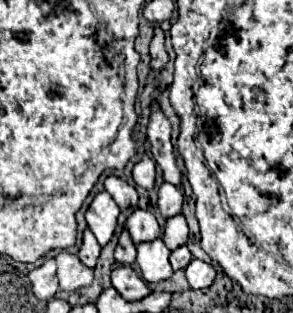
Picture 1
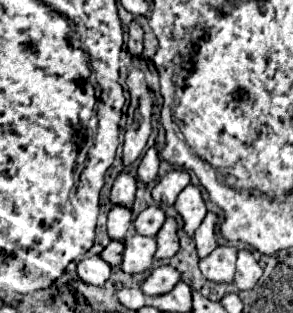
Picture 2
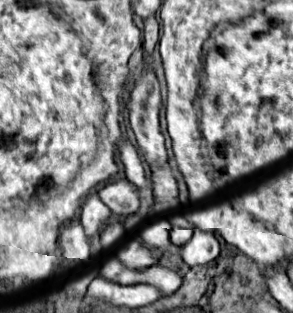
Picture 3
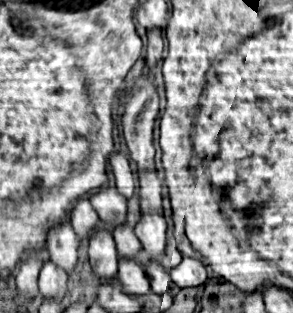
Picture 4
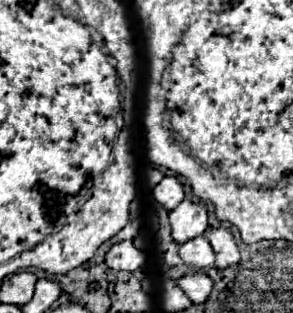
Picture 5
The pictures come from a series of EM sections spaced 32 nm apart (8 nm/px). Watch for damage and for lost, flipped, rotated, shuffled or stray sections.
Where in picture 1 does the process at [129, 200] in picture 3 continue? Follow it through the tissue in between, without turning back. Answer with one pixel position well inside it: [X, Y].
[126, 196]

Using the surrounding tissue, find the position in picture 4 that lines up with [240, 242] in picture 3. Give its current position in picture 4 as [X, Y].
[225, 273]

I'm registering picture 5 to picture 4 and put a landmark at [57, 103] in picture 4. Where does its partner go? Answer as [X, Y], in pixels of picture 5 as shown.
[197, 81]

